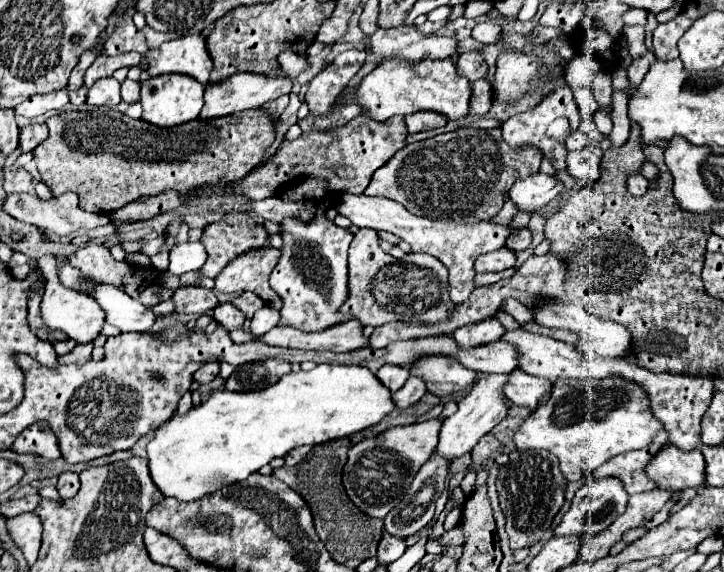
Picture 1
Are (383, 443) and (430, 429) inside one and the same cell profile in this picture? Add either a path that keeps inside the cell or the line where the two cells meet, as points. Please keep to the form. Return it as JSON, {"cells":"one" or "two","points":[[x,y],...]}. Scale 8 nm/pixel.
{"cells":"one","points":[[406,435]]}

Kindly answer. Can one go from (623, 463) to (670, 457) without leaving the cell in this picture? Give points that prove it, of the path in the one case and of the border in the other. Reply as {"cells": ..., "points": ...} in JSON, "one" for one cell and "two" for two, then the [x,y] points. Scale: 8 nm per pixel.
{"cells":"two","points":[[657,487],[656,481],[648,476],[646,466],[652,461],[652,458],[655,458],[656,454],[660,453],[660,450],[671,445]]}

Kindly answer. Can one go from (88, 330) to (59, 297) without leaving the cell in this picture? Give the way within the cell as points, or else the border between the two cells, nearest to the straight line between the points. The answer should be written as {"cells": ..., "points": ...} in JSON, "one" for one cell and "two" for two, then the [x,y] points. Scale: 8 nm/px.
{"cells":"one","points":[[81,330]]}

